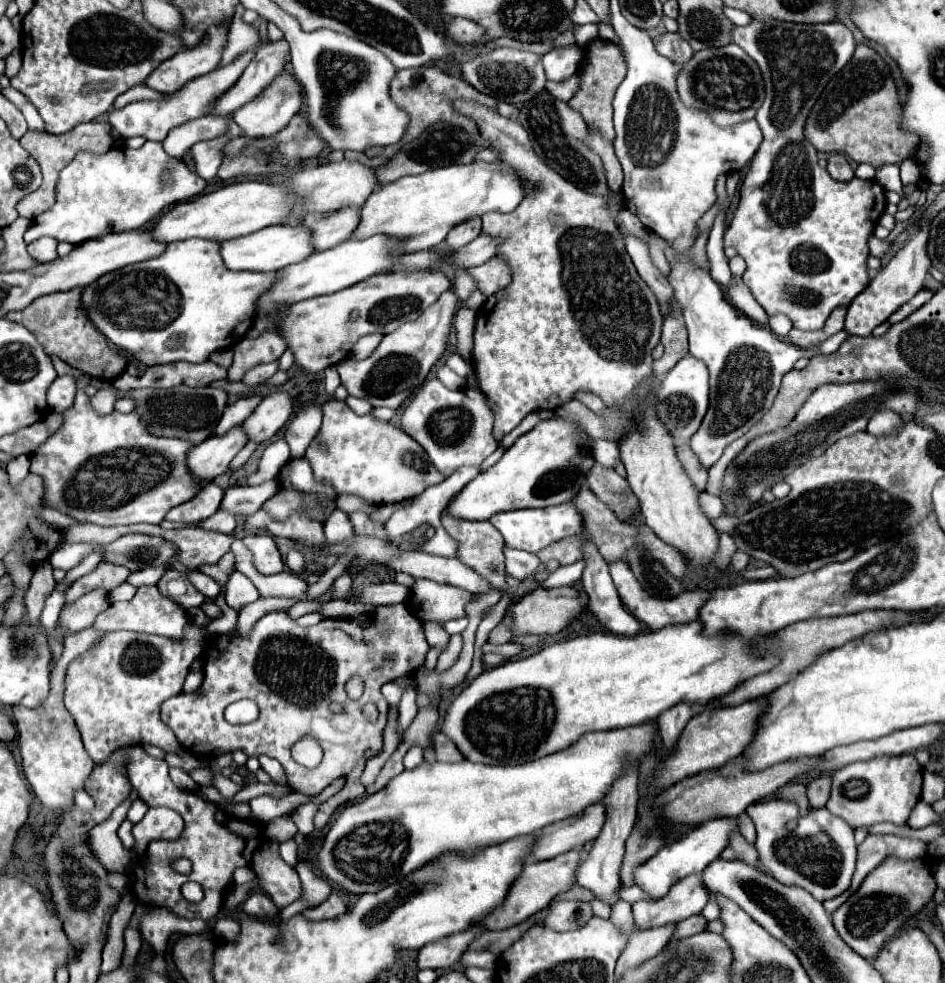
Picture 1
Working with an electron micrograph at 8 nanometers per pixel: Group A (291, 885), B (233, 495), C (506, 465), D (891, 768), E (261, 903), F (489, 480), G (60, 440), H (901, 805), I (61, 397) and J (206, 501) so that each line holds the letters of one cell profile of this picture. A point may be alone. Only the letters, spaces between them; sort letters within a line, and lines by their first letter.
A
B
C F
D H
E
G
I
J

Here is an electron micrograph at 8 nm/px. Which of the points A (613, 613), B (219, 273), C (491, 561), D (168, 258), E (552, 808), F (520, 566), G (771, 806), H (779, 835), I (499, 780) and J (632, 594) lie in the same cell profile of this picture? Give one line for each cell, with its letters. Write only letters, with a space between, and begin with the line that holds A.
A
B D
C
E I
F
G H
J

